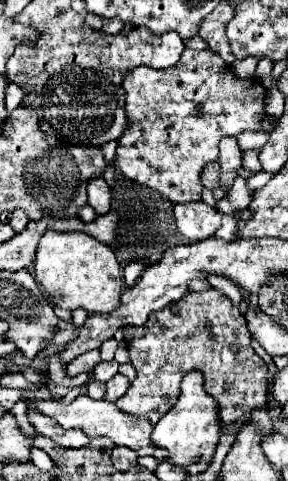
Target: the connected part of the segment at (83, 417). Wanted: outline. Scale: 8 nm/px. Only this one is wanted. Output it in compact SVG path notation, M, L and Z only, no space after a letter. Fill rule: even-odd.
M81 394L71 404L63 404L63 402L33 402L33 400L27 400L25 404L27 406L35 406L43 414L55 418L63 428L79 428L79 430L87 432L89 438L109 436L115 444L139 452L139 456L149 456L151 454L157 460L167 460L167 454L161 448L155 448L155 444L151 444L151 438L149 436L153 432L153 426L149 424L149 420L143 418L143 416L141 418L133 418L133 416L121 412L113 402L107 402L107 400L91 400L87 394Z

